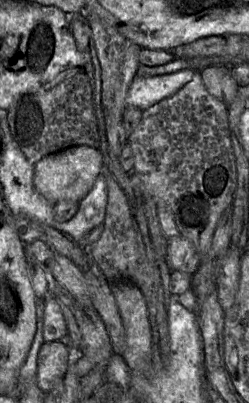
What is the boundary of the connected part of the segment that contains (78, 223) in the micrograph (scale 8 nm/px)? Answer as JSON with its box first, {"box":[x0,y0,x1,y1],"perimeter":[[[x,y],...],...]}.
{"box":[52,175,107,242],"perimeter":[[[101,175],[90,192],[80,201],[76,215],[63,223],[55,222],[52,227],[76,242],[83,242],[90,231],[103,224],[106,208],[107,187],[106,181]]]}

